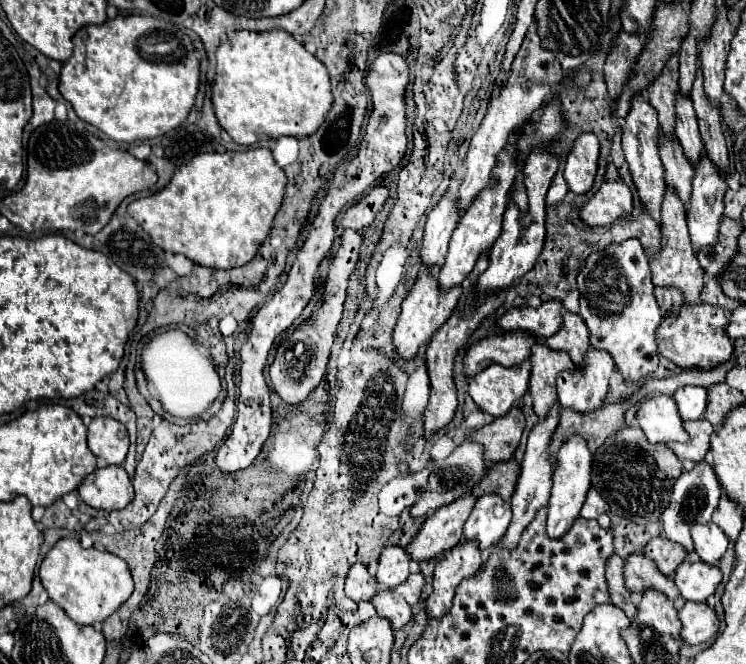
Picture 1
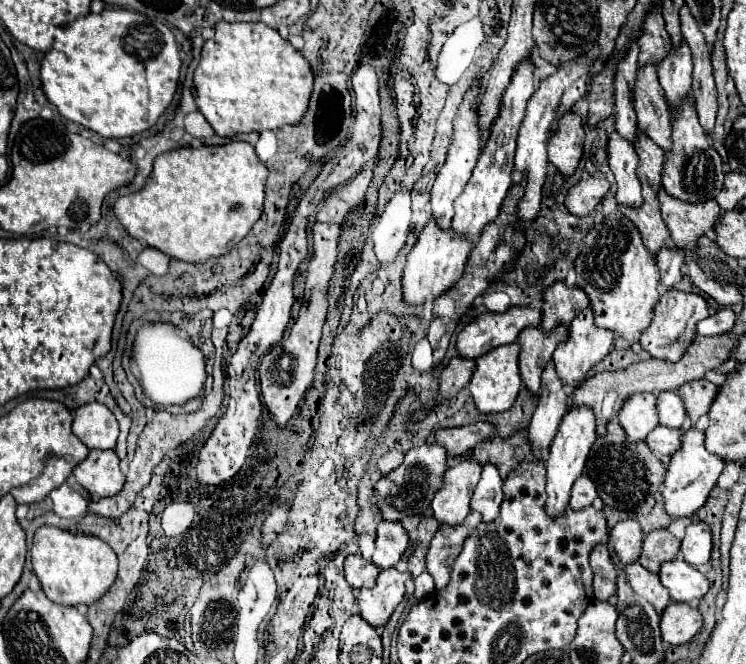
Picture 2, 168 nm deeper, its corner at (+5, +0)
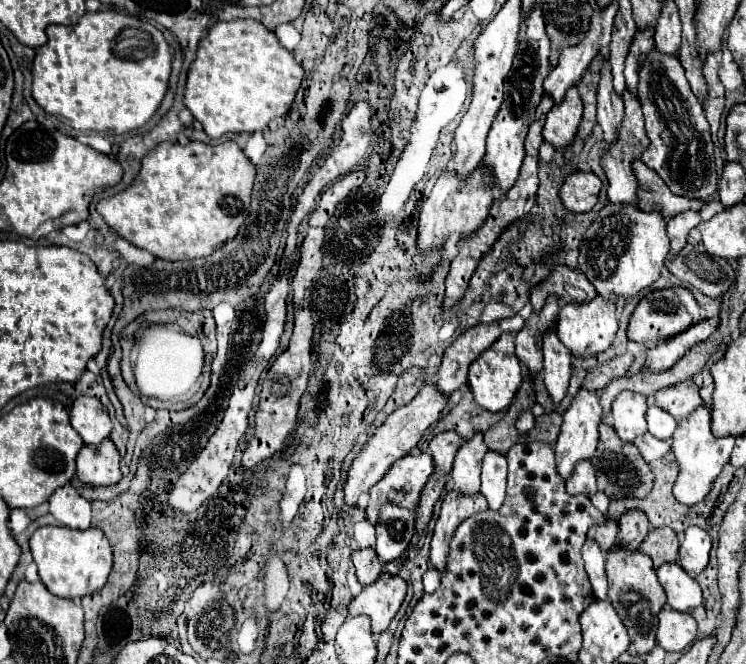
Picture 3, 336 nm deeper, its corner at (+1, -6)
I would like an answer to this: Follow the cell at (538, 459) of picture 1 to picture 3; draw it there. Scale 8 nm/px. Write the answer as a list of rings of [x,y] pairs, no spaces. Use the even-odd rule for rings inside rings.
[[[547,329],[545,331],[541,351],[543,351],[543,377],[545,377],[545,385],[547,385],[549,395],[553,397],[553,401],[559,403],[565,397],[565,391],[569,387],[573,355],[559,341],[555,329]]]

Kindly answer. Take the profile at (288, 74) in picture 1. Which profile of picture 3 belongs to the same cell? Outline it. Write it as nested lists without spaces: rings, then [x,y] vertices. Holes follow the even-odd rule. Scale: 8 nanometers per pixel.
[[[233,19],[233,21],[219,21],[215,23],[207,37],[199,41],[197,47],[197,57],[189,67],[187,73],[187,85],[185,85],[185,95],[183,103],[185,107],[193,113],[195,121],[203,125],[203,131],[211,137],[217,139],[225,133],[255,133],[267,129],[269,121],[275,117],[287,115],[297,89],[303,79],[303,69],[297,63],[297,59],[277,41],[275,33],[265,29],[261,23],[253,19]]]

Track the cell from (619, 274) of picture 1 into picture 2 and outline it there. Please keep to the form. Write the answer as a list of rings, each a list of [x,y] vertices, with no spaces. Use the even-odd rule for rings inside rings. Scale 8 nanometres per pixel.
[[[613,213],[595,223],[587,233],[581,253],[575,259],[577,287],[581,287],[591,303],[595,325],[609,329],[617,339],[629,345],[639,343],[645,327],[653,321],[659,299],[659,271],[653,255],[645,251],[641,235],[623,213]]]

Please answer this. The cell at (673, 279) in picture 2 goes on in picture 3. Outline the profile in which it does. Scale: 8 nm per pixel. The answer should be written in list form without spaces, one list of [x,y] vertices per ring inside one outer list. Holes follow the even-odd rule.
[[[685,211],[685,213],[679,213],[679,215],[675,215],[675,217],[669,219],[667,235],[669,235],[669,241],[671,241],[671,253],[677,253],[681,247],[685,247],[689,231],[699,221],[701,221],[699,211]]]

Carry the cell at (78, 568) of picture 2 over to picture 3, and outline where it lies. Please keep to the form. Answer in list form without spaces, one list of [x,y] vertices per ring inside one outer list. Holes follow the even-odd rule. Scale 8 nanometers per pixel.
[[[45,525],[31,535],[29,547],[33,561],[39,567],[39,577],[43,585],[57,597],[75,599],[99,591],[105,585],[113,567],[111,545],[97,527],[81,531],[81,529]]]

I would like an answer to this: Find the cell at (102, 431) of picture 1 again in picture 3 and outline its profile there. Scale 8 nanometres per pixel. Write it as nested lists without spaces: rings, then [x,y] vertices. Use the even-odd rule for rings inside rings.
[[[77,397],[71,405],[69,417],[73,429],[81,435],[87,445],[99,445],[105,437],[111,435],[111,421],[107,409],[95,397]]]

